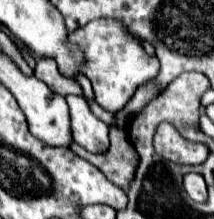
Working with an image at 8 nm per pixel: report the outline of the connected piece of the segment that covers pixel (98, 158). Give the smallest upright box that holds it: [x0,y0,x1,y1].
[70,129,138,191]

